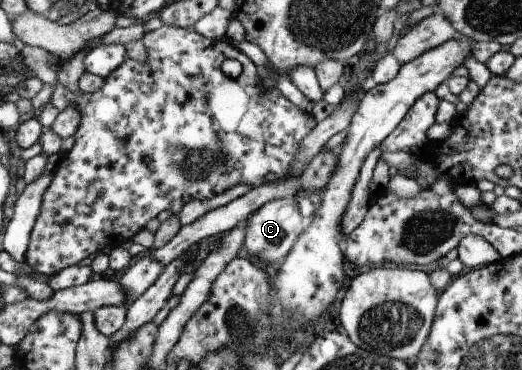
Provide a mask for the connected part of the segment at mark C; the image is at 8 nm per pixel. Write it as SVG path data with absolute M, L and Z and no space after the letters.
M300 194L286 199L276 199L263 205L250 216L246 226L245 249L252 257L258 257L265 266L272 265L292 251L298 238L304 233L304 216L298 209L298 202L302 200Z

